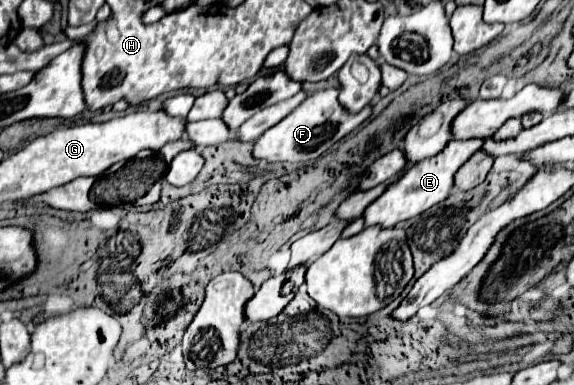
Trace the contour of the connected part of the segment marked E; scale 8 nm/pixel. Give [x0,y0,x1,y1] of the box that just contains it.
[363,139,483,229]

